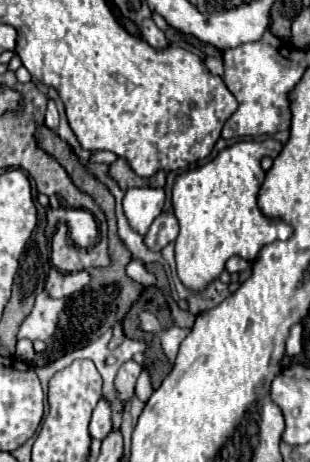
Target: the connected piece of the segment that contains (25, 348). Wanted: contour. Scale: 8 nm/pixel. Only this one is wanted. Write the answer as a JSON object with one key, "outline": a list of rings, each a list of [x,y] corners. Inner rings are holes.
{"outline":[[[20,339],[16,345],[16,357],[30,363],[34,357],[34,349],[32,349],[32,341],[30,339]]]}

